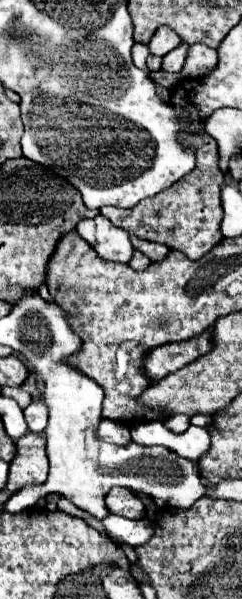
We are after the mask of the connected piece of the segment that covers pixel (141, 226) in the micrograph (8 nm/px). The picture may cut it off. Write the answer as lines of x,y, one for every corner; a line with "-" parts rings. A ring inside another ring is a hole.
185,136
185,140
197,148
197,166
185,176
185,180
181,180
181,184
175,184
169,192
161,192
161,196
155,196
153,200
143,200
137,208
101,208
101,214
129,234
161,242
171,250
181,250
191,260
199,260
223,240
219,224
223,218
221,184
225,182
225,176
219,170
217,142
211,136

